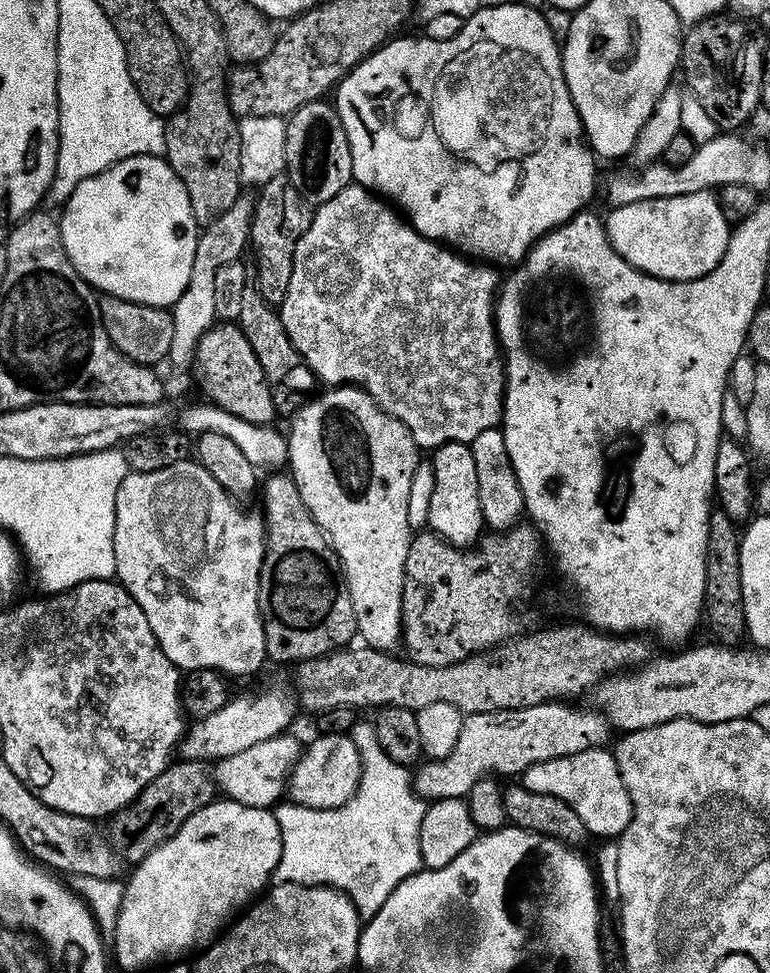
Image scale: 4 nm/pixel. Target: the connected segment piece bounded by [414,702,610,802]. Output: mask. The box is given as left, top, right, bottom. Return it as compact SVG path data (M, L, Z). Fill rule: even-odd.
M553 702L518 710L465 715L462 734L458 734L454 750L450 750L444 760L428 760L415 769L417 796L428 802L464 798L474 782L493 774L516 778L538 762L550 762L550 758L566 758L566 754L582 754L582 750L605 747L609 743L610 725L603 712L591 707L571 708L570 705L568 702Z

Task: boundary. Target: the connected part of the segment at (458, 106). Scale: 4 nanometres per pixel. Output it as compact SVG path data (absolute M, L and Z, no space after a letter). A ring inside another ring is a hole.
M505 2L502 6L494 6L493 8L482 6L480 7L480 9L478 9L476 13L474 13L472 17L465 19L462 30L458 34L454 34L454 38L450 38L449 40L440 40L440 46L452 46L452 48L446 48L446 50L442 48L442 52L438 52L438 40L429 40L427 38L419 38L420 40L411 40L410 37L404 35L401 35L399 38L389 39L387 42L381 44L380 47L376 49L376 51L371 52L371 54L368 55L368 57L364 59L361 64L356 65L356 67L353 68L351 72L347 73L344 79L341 80L334 89L334 97L336 96L336 100L334 99L334 107L336 113L338 113L342 118L342 126L346 130L346 138L350 142L353 181L360 184L362 187L371 190L373 193L379 194L381 197L387 198L389 201L391 201L393 205L399 206L401 209L403 209L403 211L406 213L406 219L408 223L411 224L412 227L416 229L416 231L422 233L427 240L434 240L445 246L455 246L457 249L459 249L461 253L467 254L469 257L472 258L483 258L485 261L488 262L496 262L492 260L512 260L511 262L519 262L523 260L524 257L527 256L528 251L532 249L533 244L535 244L537 240L541 240L542 237L547 234L547 232L551 232L552 229L557 228L558 225L565 224L568 219L570 219L571 216L576 215L577 212L585 211L585 209L587 209L589 205L591 205L588 203L591 202L592 195L594 195L595 192L597 195L598 192L598 180L596 184L596 163L598 163L598 160L597 157L594 155L592 149L588 146L587 139L584 135L584 127L582 127L580 124L580 115L578 114L578 110L574 106L574 102L570 98L570 90L566 86L566 78L564 77L564 62L562 59L562 48L561 45L558 43L558 36L556 40L555 34L552 33L551 26L548 25L547 18L544 17L542 13L543 11L541 11L540 8L531 8L530 6L526 6L525 4L523 4L523 2L516 2L516 4L512 4L512 2ZM428 52L430 52L430 54L440 54L438 58L442 58L442 62L446 62L446 58L450 58L450 60L448 60L448 62L450 62L450 72L454 74L455 78L454 86L442 86L442 90L445 92L445 95L442 98L438 98L438 122L440 122L438 130L442 130L442 140L446 143L446 145L448 145L448 149L456 150L456 130L454 130L454 132L446 132L446 128L448 128L448 126L456 126L456 124L458 124L458 120L462 118L462 122L468 122L468 124L470 124L472 128L468 128L468 130L464 128L464 130L460 130L460 132L482 132L482 130L486 132L486 112L488 112L488 118L494 118L494 120L488 120L488 128L490 128L490 126L494 126L494 128L490 128L490 130L494 130L494 132L496 132L496 134L494 134L494 138L486 138L486 134L484 134L484 138L480 138L480 142L478 142L478 168L464 167L464 170L462 170L462 168L456 166L444 166L444 168L440 168L440 172L442 172L442 174L438 174L438 172L436 172L438 168L428 168L426 164L418 164L418 160L416 160L416 158L412 158L412 152L408 152L408 150L406 150L406 148L408 148L408 144L404 144L402 136L392 136L392 112L394 112L394 106L396 106L396 96L400 96L400 94L402 94L402 82L406 84L406 80L408 80L410 76L414 76L414 72L418 72L418 68L428 68L428 64L432 66L432 62L434 62L434 56L430 56L430 58L428 58ZM496 156L498 156L498 158L502 158L502 168L496 169L496 166L498 166L498 162L496 162Z

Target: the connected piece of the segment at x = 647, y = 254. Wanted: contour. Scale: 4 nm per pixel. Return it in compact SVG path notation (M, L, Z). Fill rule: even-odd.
M712 190L630 202L609 213L604 228L616 253L626 258L630 266L660 280L697 280L710 274L728 245L730 225L717 193Z

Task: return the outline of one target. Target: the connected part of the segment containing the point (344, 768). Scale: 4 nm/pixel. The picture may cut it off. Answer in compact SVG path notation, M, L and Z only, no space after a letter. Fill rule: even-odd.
M342 733L317 735L312 745L305 747L292 772L288 775L286 796L291 803L307 808L337 808L358 790L360 764L358 749L350 736Z

